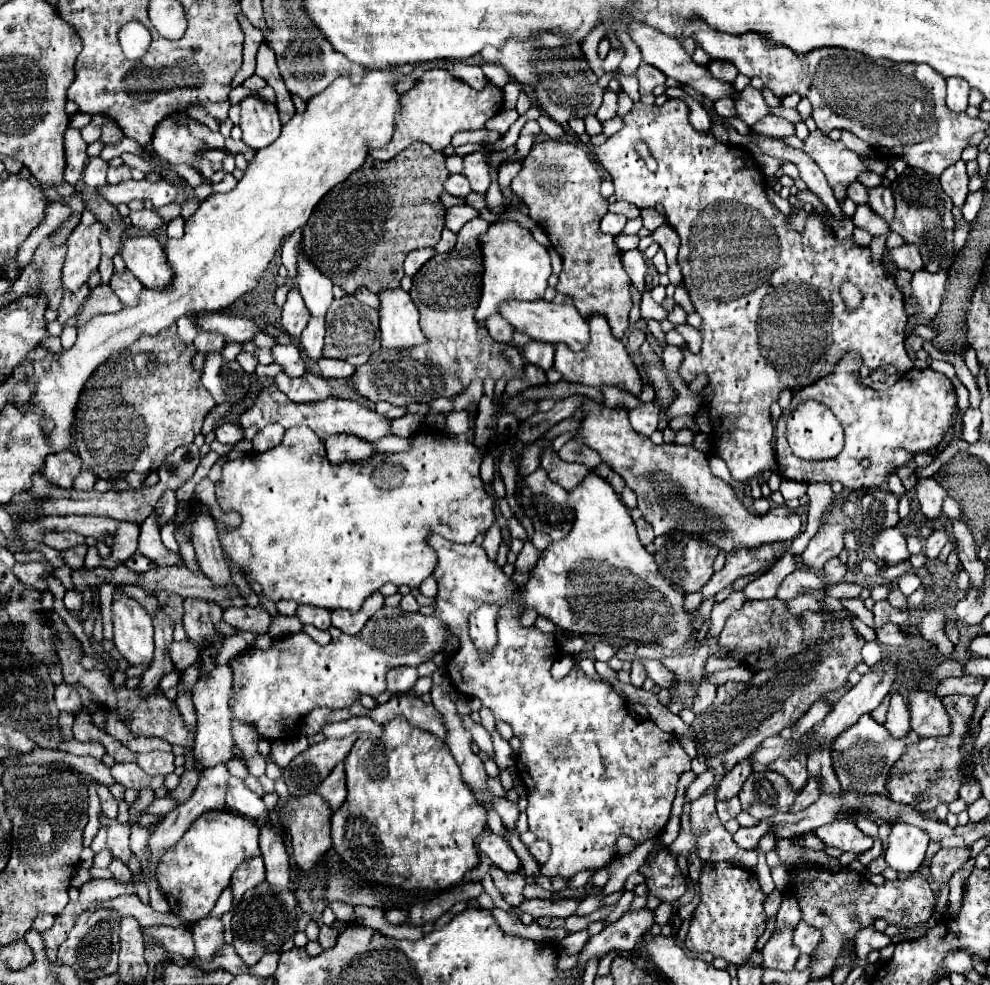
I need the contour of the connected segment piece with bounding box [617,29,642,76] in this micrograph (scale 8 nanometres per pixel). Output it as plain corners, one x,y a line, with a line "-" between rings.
622,29
622,33
618,37
620,37
620,42
625,48
626,53
617,72
621,76
630,76
637,71
642,62
641,53
638,46
630,39
627,29

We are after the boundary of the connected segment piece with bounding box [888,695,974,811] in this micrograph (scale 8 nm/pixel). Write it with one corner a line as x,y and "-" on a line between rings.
948,695
942,699
950,721
952,733
948,737
922,739
916,745
908,745
904,757
894,765
892,777
888,779
888,791
892,801
910,805
914,809
934,811
940,803
950,803
958,799
958,789
968,773
968,763
964,757
964,737
968,733
968,721
974,713
974,701
968,695

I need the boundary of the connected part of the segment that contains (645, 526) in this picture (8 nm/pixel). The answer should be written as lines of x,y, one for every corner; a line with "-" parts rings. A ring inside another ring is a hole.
638,519
636,521
636,527
638,527
638,537
640,537
640,543
642,545
648,545
654,541
654,531
652,531
652,525
646,521
646,519

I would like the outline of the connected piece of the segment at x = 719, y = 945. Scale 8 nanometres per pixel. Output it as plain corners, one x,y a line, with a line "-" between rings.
716,863
704,865
700,875
700,891
702,901
694,911
694,921
690,923
688,935
684,945
690,951
702,953
708,951
712,957
722,957
728,963
742,965
748,961
750,953
756,949
758,937
766,929
766,915
764,915
764,899
756,873
750,869
738,869
736,865
720,865

